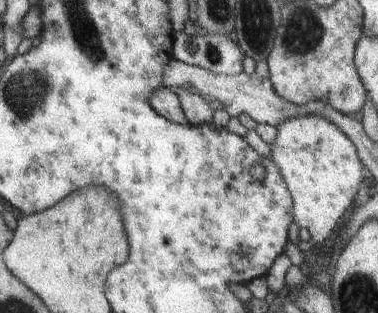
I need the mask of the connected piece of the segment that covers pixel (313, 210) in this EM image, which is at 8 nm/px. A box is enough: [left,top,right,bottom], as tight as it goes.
[269,116,362,243]

